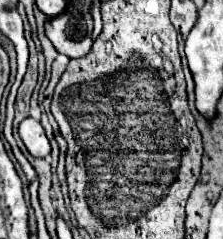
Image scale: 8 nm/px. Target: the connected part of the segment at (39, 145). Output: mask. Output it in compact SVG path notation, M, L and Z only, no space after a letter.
M30 117L24 119L18 127L18 133L32 157L48 157L50 155L50 141L44 133L44 127L38 121L34 121Z

